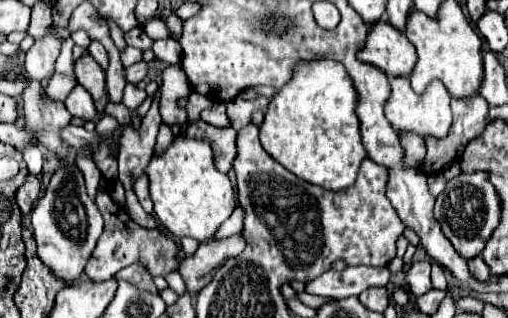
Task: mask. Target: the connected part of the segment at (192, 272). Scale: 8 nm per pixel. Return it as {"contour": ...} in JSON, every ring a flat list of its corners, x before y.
{"contour":[[234,235,222,241,204,241,198,245,194,255,182,255,180,257,180,273,190,293,198,293,202,285,210,283,210,277,214,277,216,269,232,255,236,257,242,253,242,235]]}

